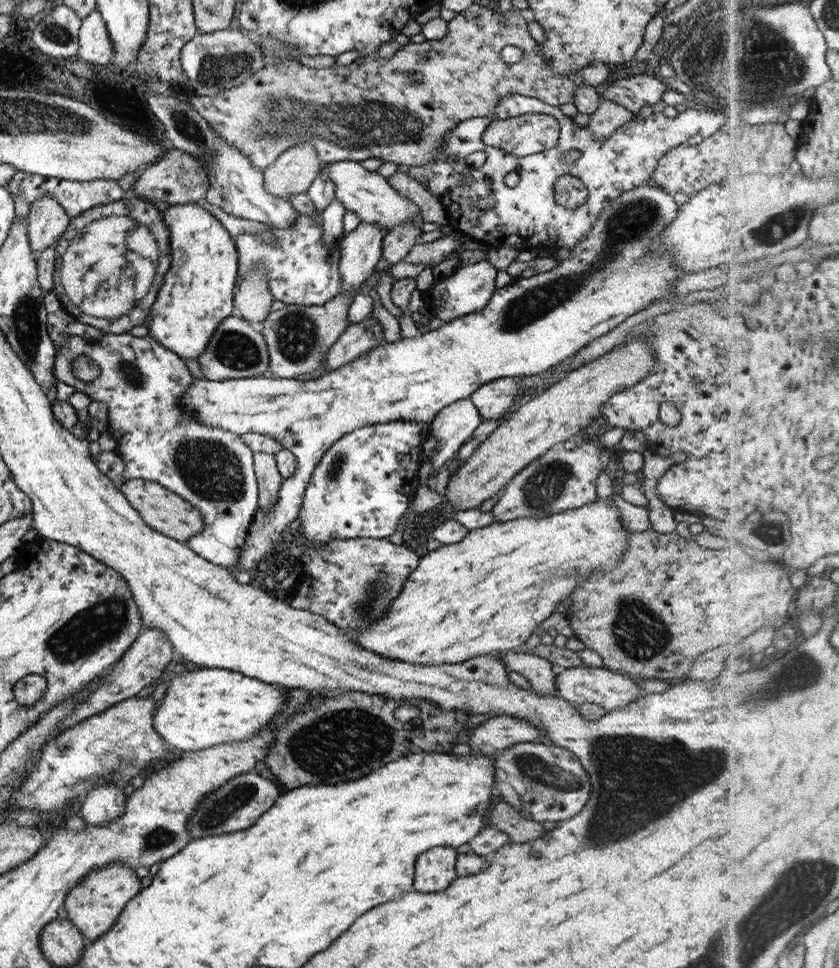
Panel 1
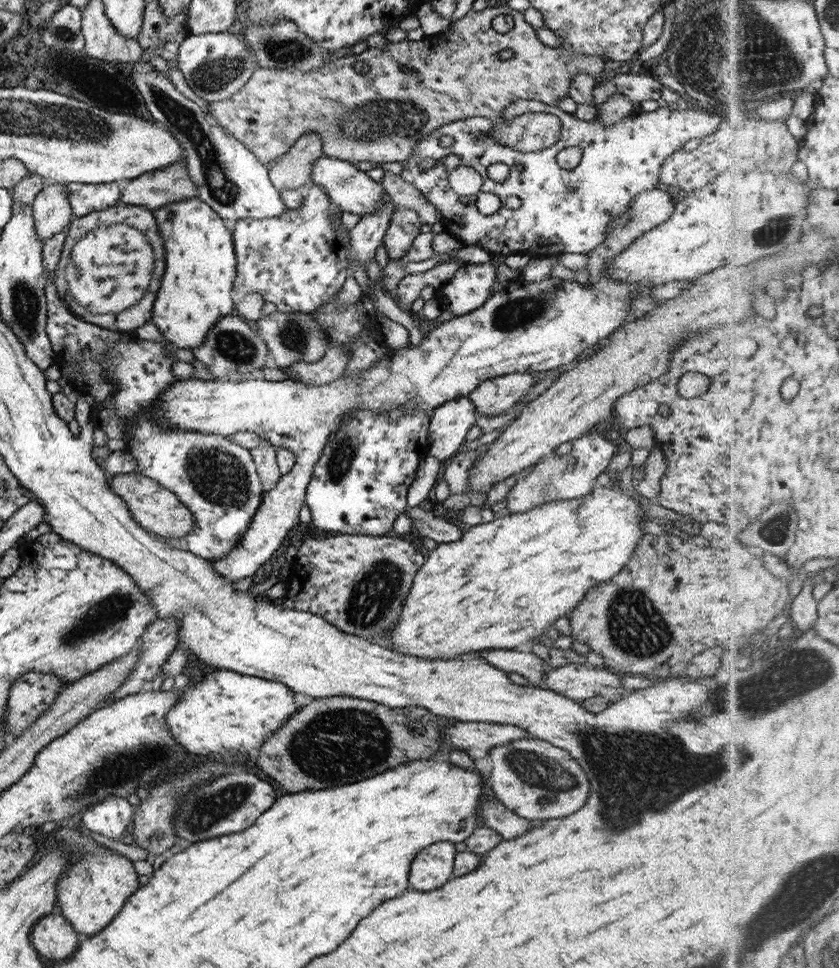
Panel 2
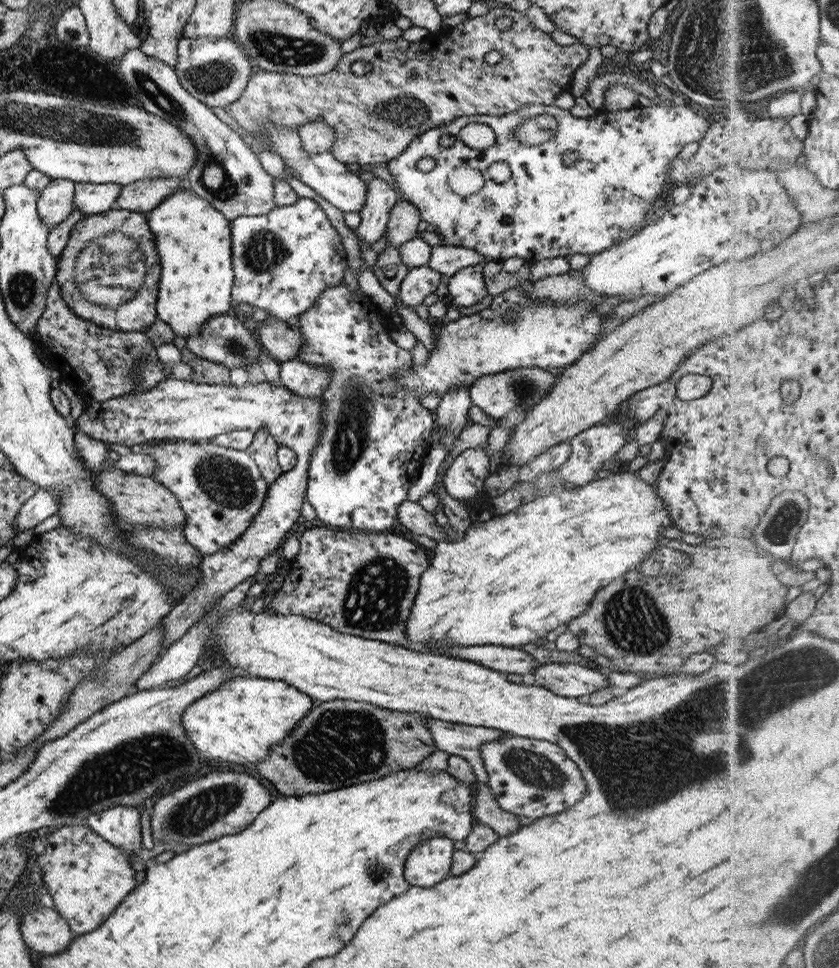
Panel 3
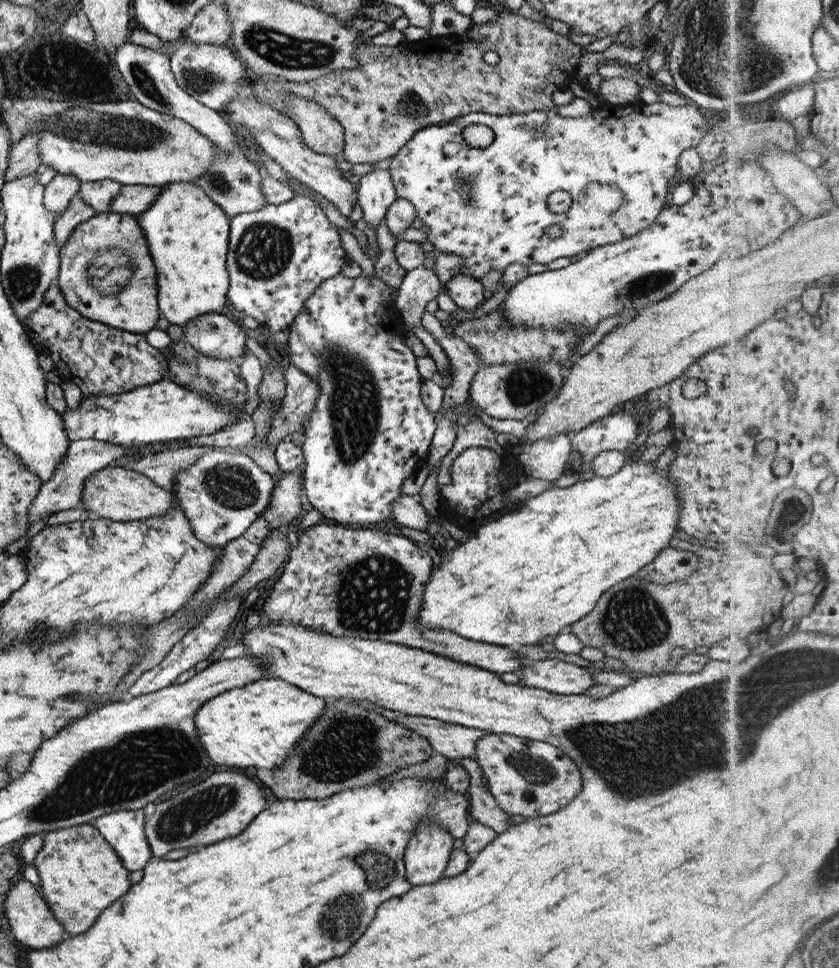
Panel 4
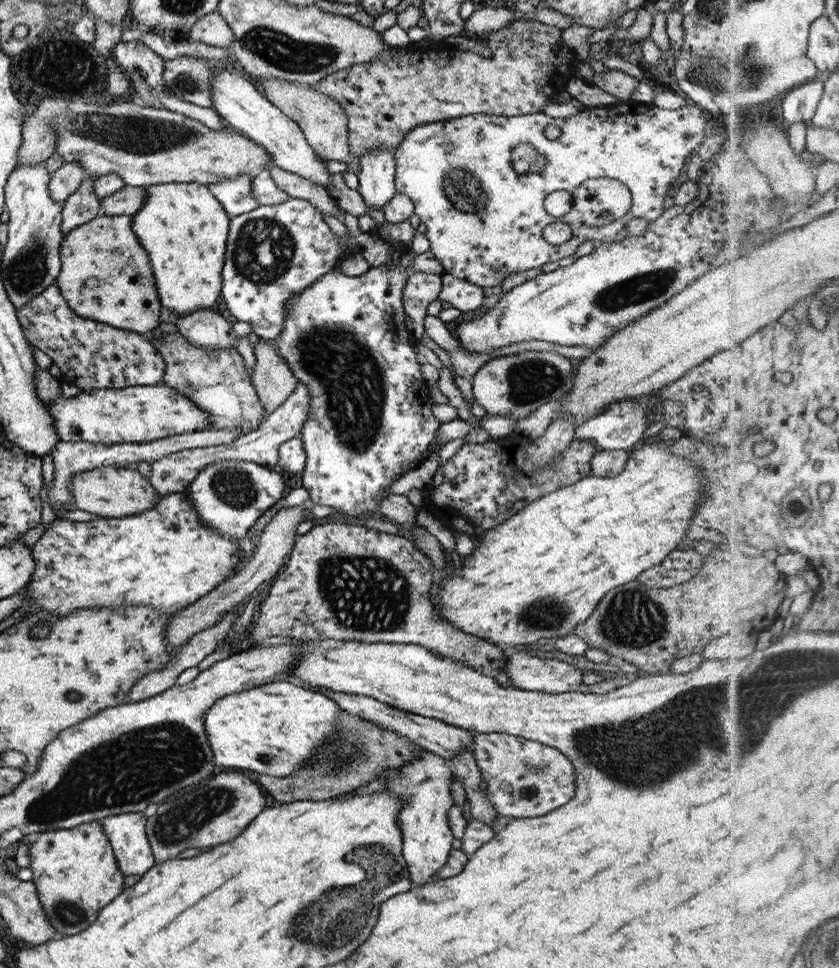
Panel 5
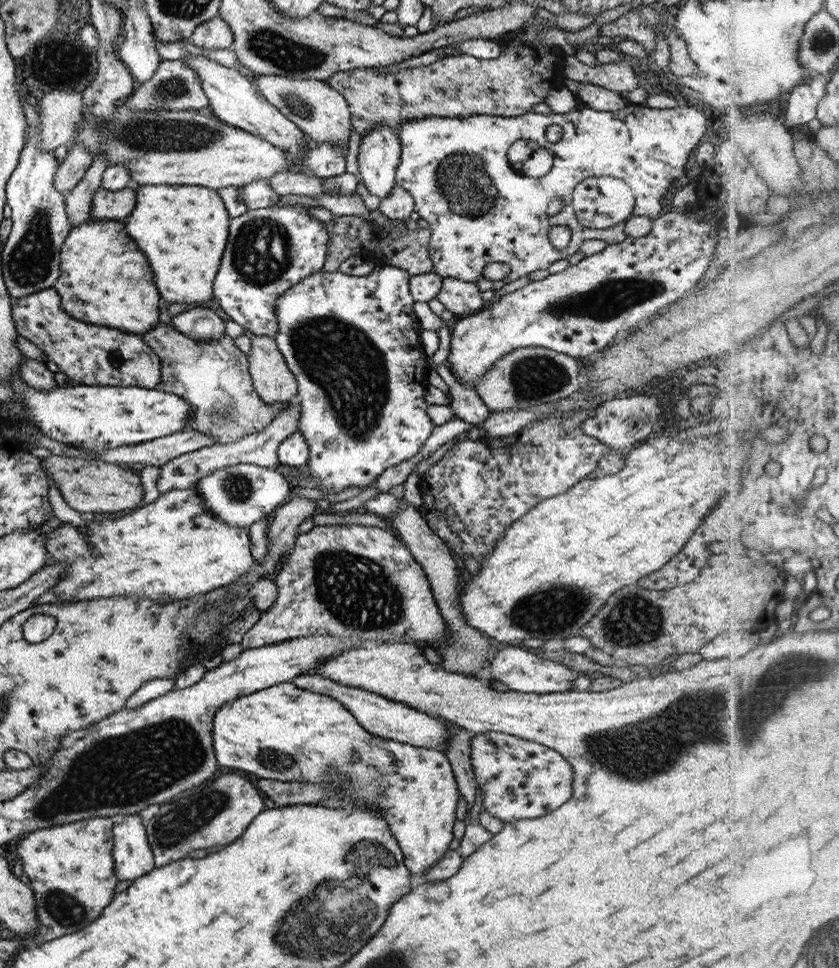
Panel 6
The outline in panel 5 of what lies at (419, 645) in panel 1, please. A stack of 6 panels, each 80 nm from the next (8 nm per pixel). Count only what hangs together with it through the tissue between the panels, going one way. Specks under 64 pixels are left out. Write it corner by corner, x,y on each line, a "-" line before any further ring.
648,440
641,448
632,449
629,451
628,459
626,460
623,470
619,474
611,475
609,478
596,477
589,474
587,477
554,490
549,494
545,494
541,498
530,502
521,510
518,510
513,517
507,518
501,524
497,524
495,529
485,531
485,535
481,537
481,541
473,544
471,554
461,560
459,558
458,567
446,574
441,583
437,583
434,589
431,590
431,602
436,610
436,613
452,624
456,629
461,630
465,634
472,634
479,639
487,640
493,644
529,644
536,642
539,638
561,638
562,636
572,634
575,626
585,622
589,615
595,610
597,603
609,593
609,590
617,588
617,586
627,585
632,581
636,581
639,573
661,563
665,556
671,551
676,550
677,544
681,540
686,539
685,531
687,524
693,517
695,508
698,507
702,500
702,476
700,472
693,468
689,458
679,457
671,453
670,446
663,446
661,440

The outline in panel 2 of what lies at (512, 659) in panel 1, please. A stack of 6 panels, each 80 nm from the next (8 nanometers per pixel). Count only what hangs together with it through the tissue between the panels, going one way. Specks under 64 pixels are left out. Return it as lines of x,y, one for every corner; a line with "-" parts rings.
487,649
476,653
477,657
505,673
515,672
529,680
531,684
544,681
543,660
529,652
515,649

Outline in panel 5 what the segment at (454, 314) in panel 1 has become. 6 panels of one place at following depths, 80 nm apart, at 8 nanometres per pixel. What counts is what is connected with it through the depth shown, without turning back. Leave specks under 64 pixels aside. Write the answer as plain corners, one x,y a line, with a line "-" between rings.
440,274
442,282
437,299
440,302
448,302
451,308
457,308
461,312
477,310
481,306
484,290
452,274

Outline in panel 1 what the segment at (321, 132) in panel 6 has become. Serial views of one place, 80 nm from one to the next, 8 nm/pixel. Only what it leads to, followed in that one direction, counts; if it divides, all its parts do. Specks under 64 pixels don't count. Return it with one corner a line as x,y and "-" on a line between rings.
311,143
290,146
262,170
263,188
270,195
287,201
289,195
307,191
320,165

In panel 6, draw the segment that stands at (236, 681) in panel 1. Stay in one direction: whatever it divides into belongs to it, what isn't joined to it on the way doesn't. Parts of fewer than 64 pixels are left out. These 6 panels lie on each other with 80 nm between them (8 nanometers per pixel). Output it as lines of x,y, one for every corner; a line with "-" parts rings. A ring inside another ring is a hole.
287,681
224,702
212,717
212,747
217,765
249,772
258,779
301,780
311,784
326,778
327,770
337,768
342,785
334,790
335,794
349,799
348,806
374,806
382,810
386,827
400,848
403,864
413,876
422,875
434,865
453,840
451,826
455,822
460,793
457,793
454,774
444,753
439,749
380,739
365,730
340,702
330,696
297,688
-
351,752
357,752
357,762
351,760

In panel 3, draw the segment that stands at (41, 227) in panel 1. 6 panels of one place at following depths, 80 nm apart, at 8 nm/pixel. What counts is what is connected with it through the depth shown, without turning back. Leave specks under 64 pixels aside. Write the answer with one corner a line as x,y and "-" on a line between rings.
50,180
38,194
37,214
51,230
56,224
64,221
73,209
75,183
69,180

